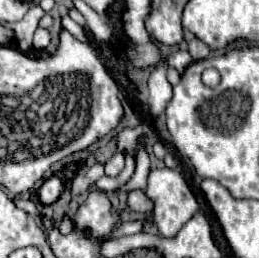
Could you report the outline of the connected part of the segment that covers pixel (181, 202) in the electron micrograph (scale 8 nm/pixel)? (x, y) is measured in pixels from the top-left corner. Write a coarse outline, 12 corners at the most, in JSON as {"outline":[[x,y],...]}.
{"outline":[[151,170],[145,192],[163,238],[199,210],[179,170]]}

